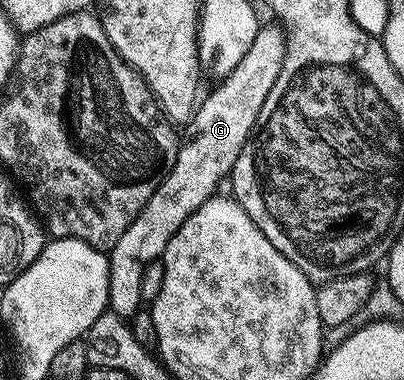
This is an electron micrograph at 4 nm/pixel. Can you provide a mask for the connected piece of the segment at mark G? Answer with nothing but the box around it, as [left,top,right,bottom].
[108,25,287,320]

